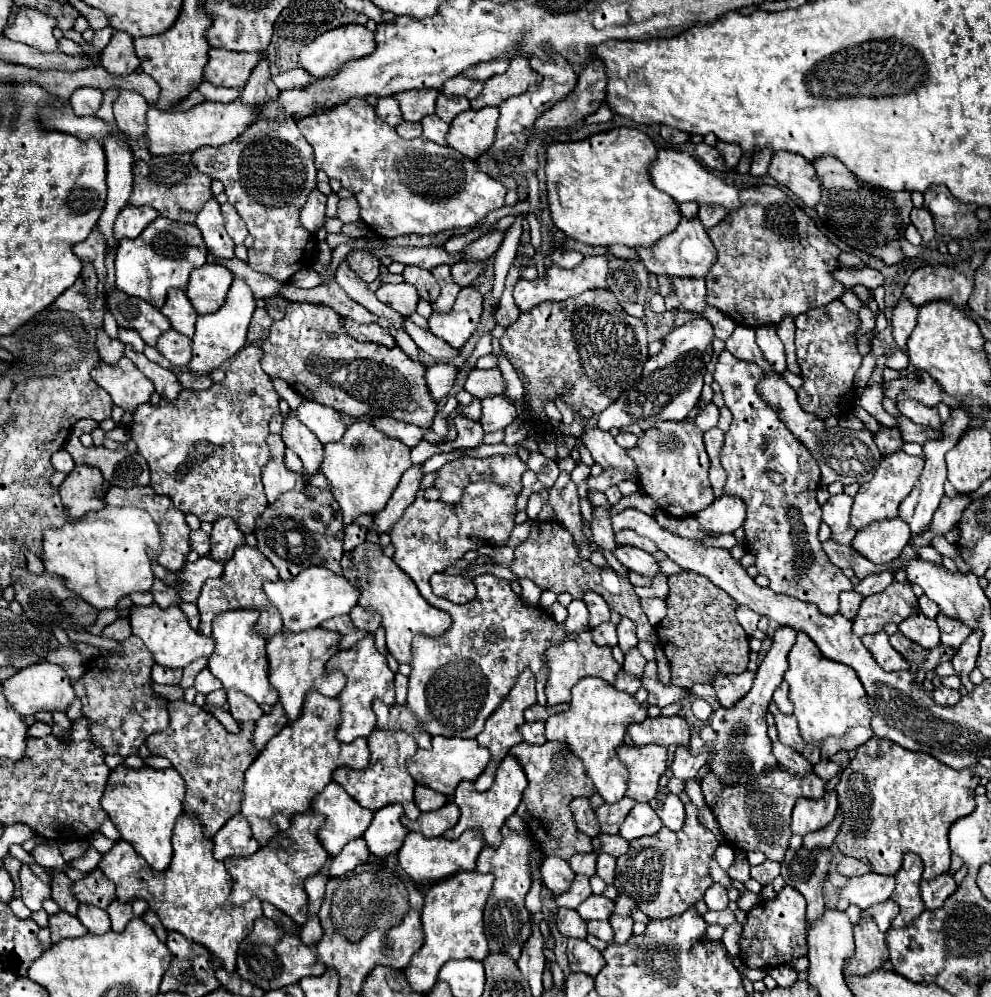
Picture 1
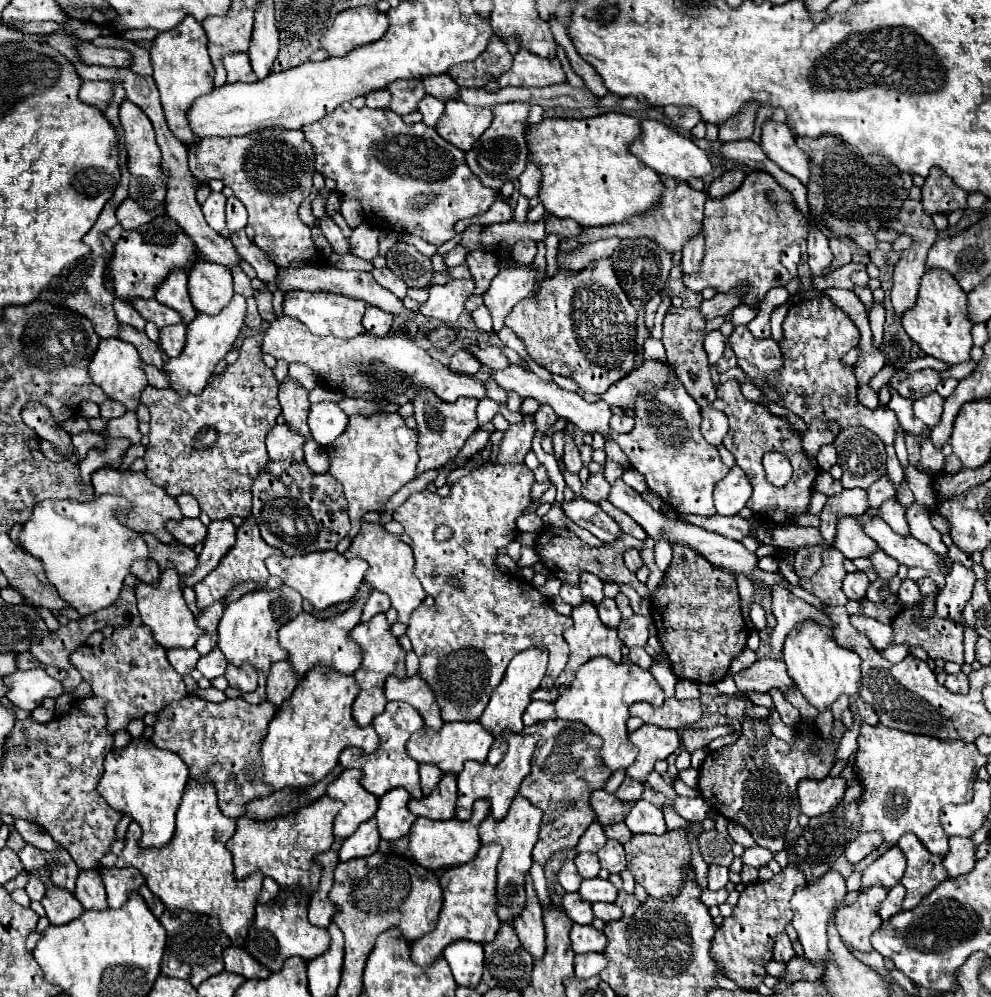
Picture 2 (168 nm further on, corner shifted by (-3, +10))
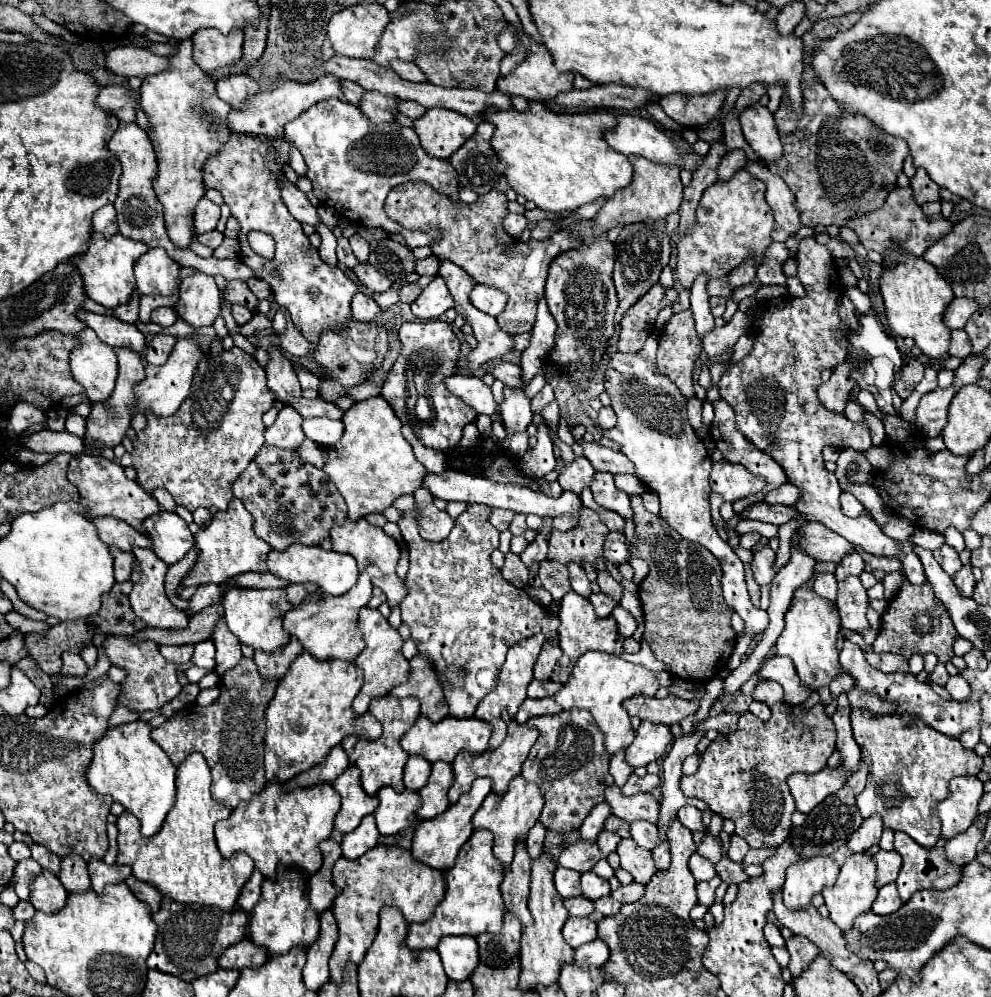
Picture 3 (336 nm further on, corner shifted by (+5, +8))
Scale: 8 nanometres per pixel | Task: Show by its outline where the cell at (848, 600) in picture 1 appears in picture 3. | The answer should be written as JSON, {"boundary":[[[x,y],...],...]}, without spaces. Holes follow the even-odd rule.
{"boundary":[[[852,550],[836,566],[836,580],[842,580],[846,576],[860,576],[862,570],[864,570],[864,560],[856,550]]]}

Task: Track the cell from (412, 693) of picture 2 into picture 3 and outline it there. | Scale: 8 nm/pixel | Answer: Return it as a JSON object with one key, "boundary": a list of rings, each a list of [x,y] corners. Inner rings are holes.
{"boundary":[[[416,654],[410,660],[410,666],[412,670],[408,682],[390,690],[390,694],[396,698],[406,698],[406,696],[418,698],[422,714],[428,716],[432,722],[440,722],[442,718],[448,716],[448,704],[444,700],[442,684],[438,682],[438,674],[432,662],[422,654]]]}

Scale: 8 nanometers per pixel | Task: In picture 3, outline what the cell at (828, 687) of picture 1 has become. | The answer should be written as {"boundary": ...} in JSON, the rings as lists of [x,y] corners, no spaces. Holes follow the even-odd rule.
{"boundary":[[[810,578],[794,592],[792,604],[786,612],[786,628],[776,642],[776,652],[780,656],[790,656],[802,684],[818,690],[820,686],[830,684],[840,672],[838,650],[836,650],[836,638],[840,632],[840,614],[834,602],[818,596],[812,590],[812,582],[814,578]]]}

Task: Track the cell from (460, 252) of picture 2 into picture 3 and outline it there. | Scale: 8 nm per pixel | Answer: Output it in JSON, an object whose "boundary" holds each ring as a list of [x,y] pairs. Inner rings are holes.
{"boundary":[[[428,256],[428,258],[424,258],[424,260],[418,260],[414,272],[420,274],[420,276],[424,276],[424,274],[436,276],[436,274],[438,274],[438,258],[436,258],[436,256]]]}

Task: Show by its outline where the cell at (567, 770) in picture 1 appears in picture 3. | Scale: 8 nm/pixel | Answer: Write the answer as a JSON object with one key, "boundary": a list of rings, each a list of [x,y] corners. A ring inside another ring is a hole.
{"boundary":[[[580,708],[562,710],[558,714],[546,714],[532,720],[534,726],[540,728],[540,738],[522,764],[522,776],[528,782],[536,782],[546,798],[540,822],[548,830],[556,832],[576,830],[588,812],[604,800],[604,790],[614,784],[608,772],[610,754],[604,748],[604,734],[596,726],[592,714]]]}

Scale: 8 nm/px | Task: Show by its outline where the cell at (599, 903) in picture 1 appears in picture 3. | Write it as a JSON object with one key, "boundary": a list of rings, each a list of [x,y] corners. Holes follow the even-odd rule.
{"boundary":[[[592,870],[584,872],[582,874],[582,894],[590,900],[598,900],[598,898],[610,894],[610,884],[608,884],[608,880],[600,878]]]}

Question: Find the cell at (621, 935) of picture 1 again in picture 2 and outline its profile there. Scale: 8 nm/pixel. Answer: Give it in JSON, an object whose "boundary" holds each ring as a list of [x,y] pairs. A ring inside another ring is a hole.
{"boundary":[[[620,890],[620,894],[618,894],[618,898],[616,898],[616,902],[614,902],[618,908],[622,908],[622,912],[624,912],[624,918],[630,918],[634,912],[636,912],[636,908],[640,906],[640,902],[636,900],[636,896],[630,896],[630,894],[626,894],[624,890]]]}

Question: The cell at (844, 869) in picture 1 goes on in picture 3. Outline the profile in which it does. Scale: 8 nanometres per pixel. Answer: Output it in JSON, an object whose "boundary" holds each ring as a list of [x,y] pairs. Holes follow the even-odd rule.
{"boundary":[[[878,814],[866,818],[862,822],[862,826],[852,834],[852,838],[848,840],[848,848],[850,852],[866,852],[870,846],[878,844],[880,842],[880,836],[882,836],[882,818]]]}

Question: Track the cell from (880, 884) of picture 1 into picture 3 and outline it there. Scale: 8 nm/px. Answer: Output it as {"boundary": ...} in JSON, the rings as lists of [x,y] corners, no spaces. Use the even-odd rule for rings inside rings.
{"boundary":[[[880,850],[876,856],[876,888],[882,888],[888,882],[896,882],[900,866],[902,866],[902,858],[898,852],[886,852]]]}

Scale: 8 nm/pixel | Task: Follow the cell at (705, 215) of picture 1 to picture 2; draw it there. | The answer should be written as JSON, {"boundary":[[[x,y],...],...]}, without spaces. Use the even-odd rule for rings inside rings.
{"boundary":[[[730,170],[726,172],[722,178],[712,180],[712,184],[708,186],[708,198],[722,198],[728,196],[730,192],[734,192],[744,180],[744,172],[742,170]]]}

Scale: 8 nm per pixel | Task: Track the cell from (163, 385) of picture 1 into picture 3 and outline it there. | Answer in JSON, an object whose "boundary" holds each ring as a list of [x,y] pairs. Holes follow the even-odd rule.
{"boundary":[[[78,310],[76,312],[78,318],[96,332],[96,336],[110,344],[112,348],[114,346],[126,346],[126,348],[132,348],[136,352],[142,352],[144,350],[144,334],[134,326],[134,324],[128,324],[128,322],[122,322],[118,318],[112,318],[112,316],[100,316],[100,314],[92,314],[92,312],[86,312],[86,310]]]}

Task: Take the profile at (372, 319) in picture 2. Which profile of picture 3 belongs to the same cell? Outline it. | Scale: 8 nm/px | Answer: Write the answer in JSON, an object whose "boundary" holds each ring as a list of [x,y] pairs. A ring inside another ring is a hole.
{"boundary":[[[362,292],[354,294],[350,308],[352,308],[352,318],[362,320],[362,322],[374,322],[376,316],[380,314],[380,306]]]}

